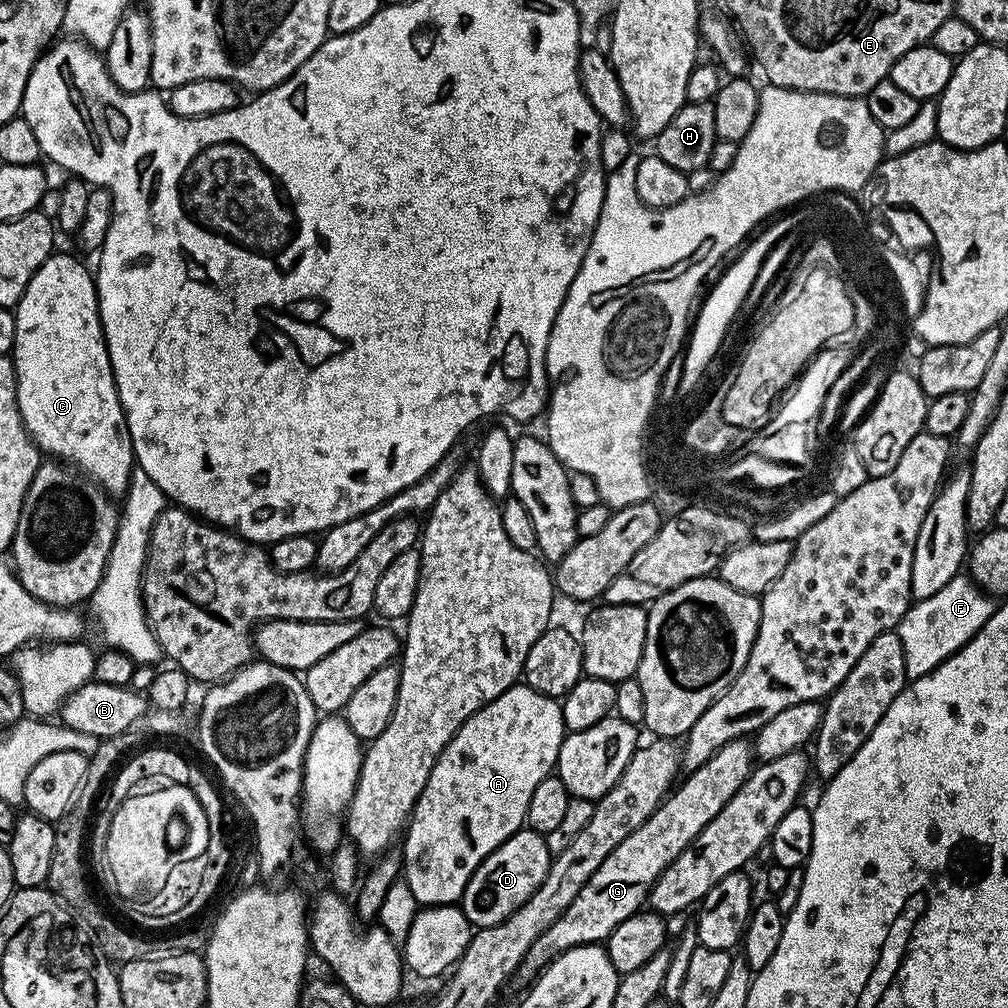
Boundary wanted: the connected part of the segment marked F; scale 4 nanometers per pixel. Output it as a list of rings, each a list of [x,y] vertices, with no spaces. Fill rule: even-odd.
[[[966,574],[951,579],[930,598],[915,601],[897,624],[909,681],[927,676],[980,632],[996,609],[995,601]]]

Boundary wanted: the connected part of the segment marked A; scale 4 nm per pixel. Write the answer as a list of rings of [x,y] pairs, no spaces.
[[[517,682],[484,708],[479,708],[444,747],[406,825],[402,847],[402,880],[413,891],[417,905],[455,905],[474,870],[498,846],[525,827],[534,786],[553,775],[566,735],[561,701],[538,694]]]

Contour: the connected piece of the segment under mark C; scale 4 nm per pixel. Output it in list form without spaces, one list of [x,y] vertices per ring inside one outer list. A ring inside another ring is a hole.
[[[59,252],[48,256],[46,262],[38,266],[34,278],[30,278],[30,286],[14,309],[16,333],[10,355],[18,374],[18,410],[22,410],[22,422],[41,453],[48,455],[49,452],[52,455],[49,457],[95,480],[109,496],[120,498],[128,489],[134,457],[124,407],[116,392],[108,344],[104,340],[96,282],[90,268],[82,261]]]

